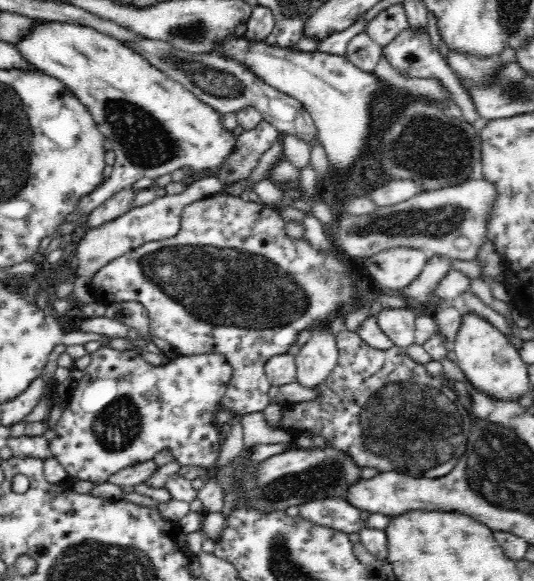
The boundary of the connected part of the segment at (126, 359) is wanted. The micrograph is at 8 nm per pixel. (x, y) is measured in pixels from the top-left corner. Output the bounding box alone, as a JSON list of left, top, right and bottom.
[50,346,233,485]

